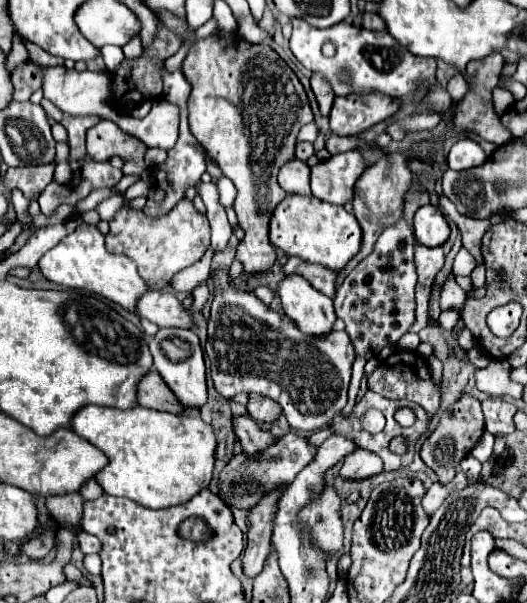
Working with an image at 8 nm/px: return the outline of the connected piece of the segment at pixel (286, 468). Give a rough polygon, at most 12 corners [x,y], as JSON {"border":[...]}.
{"border":[[288,433],[250,463],[238,453],[220,475],[226,503],[254,507],[274,483],[292,483],[316,457]]}

